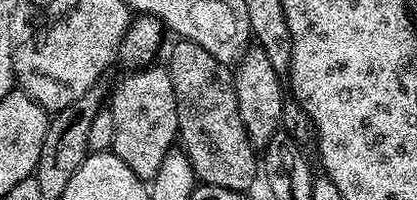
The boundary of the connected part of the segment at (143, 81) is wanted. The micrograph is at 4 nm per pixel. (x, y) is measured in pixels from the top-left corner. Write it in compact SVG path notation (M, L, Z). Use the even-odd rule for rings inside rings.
M144 66L128 71L128 76L109 92L109 109L113 116L110 151L144 182L152 180L157 170L161 170L161 162L165 162L165 154L172 151L179 134L171 75L167 73L166 67L155 67Z

